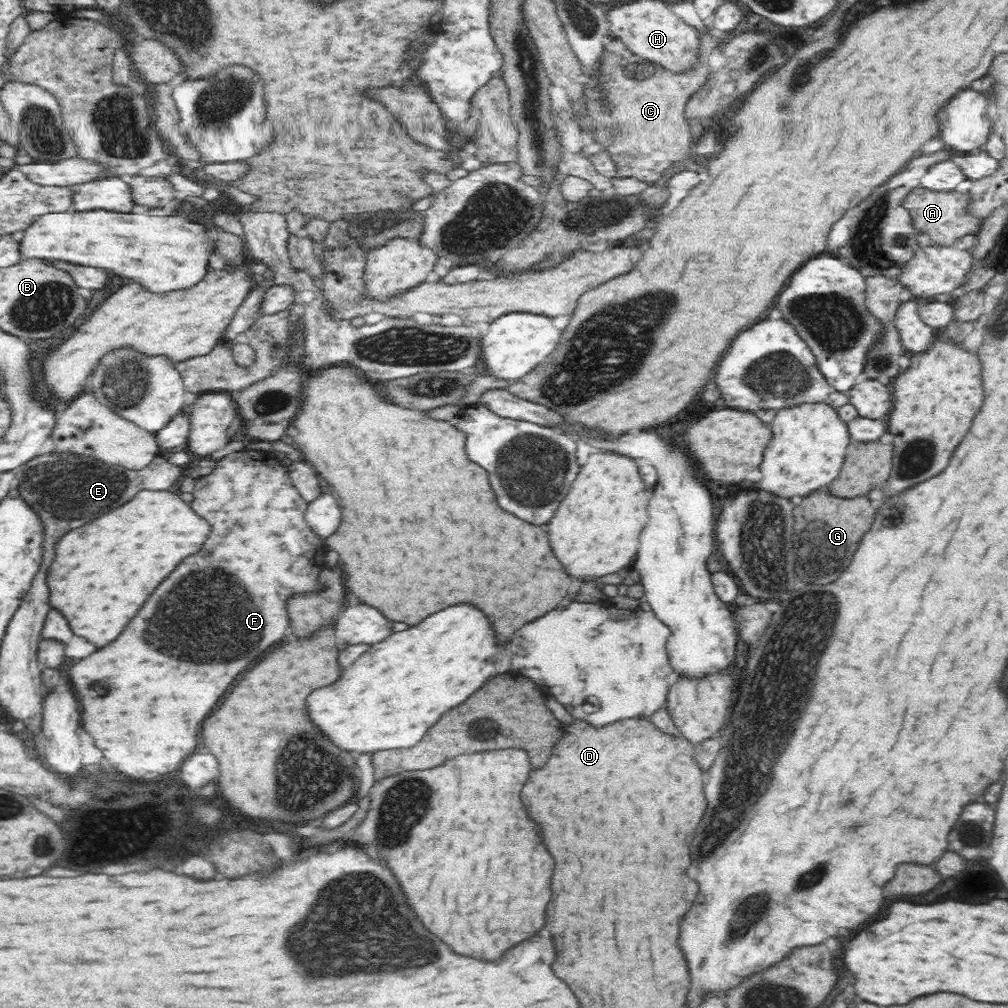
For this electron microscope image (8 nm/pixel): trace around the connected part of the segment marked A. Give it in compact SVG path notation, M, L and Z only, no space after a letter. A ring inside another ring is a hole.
M926 187L911 188L906 193L906 196L901 200L901 207L905 208L909 212L909 215L912 217L912 225L914 226L914 229L916 229L917 233L929 235L931 240L928 244L930 244L930 246L934 244L938 246L951 247L960 237L968 234L977 234L982 223L980 217L975 216L968 210L970 207L970 192L958 191L956 188L947 191L936 191Z

